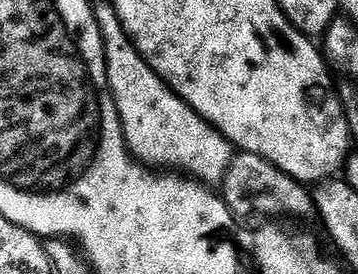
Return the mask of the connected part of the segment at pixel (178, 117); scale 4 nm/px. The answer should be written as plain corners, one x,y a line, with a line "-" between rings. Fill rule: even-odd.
107,37
106,43
106,80
114,103
118,109
118,119
126,133
126,144
137,161
151,168
169,168
174,172
188,172
189,177
203,184
218,184
225,178
230,161
234,159
235,147
227,142
215,126
210,126
181,98
163,82
157,72
142,61
133,45
121,46
116,39

